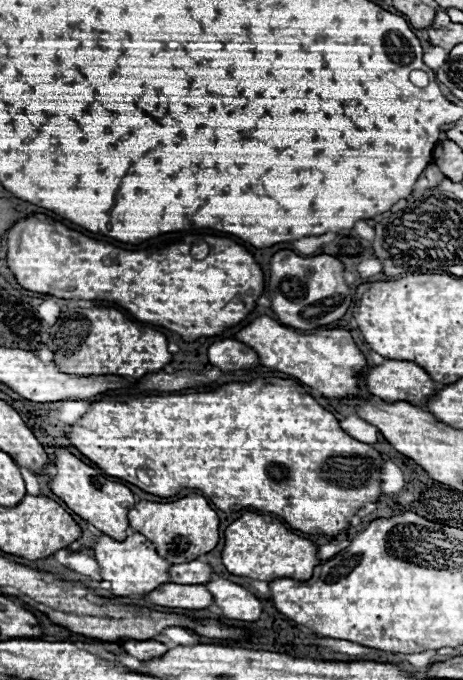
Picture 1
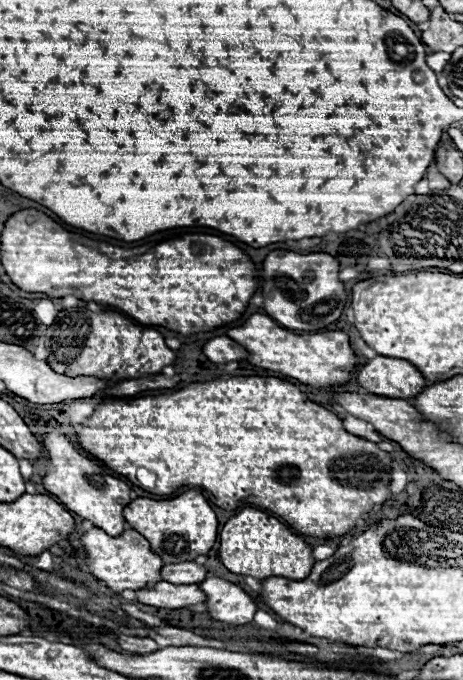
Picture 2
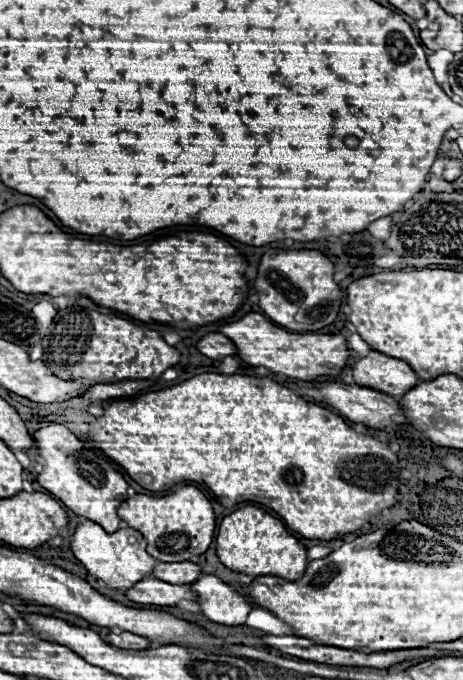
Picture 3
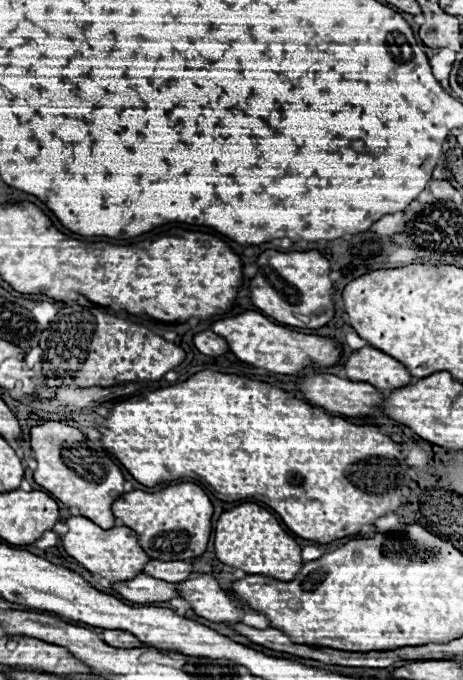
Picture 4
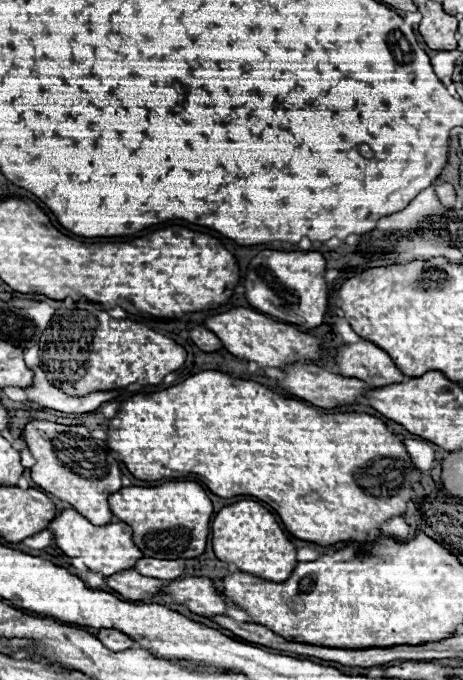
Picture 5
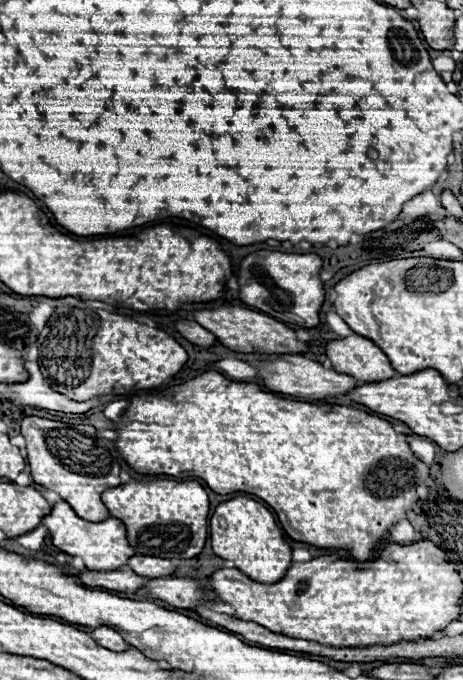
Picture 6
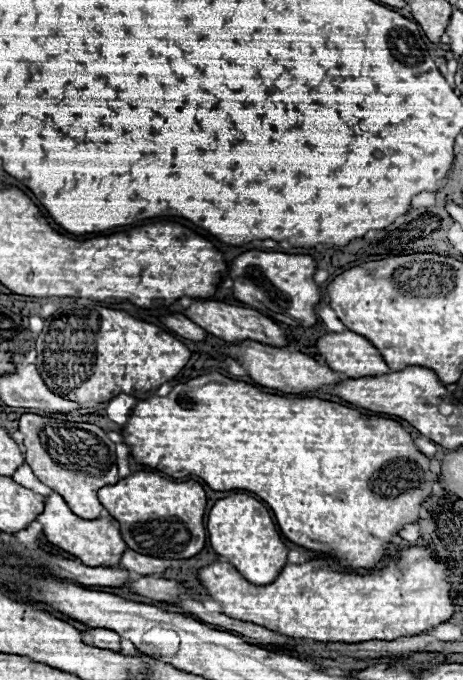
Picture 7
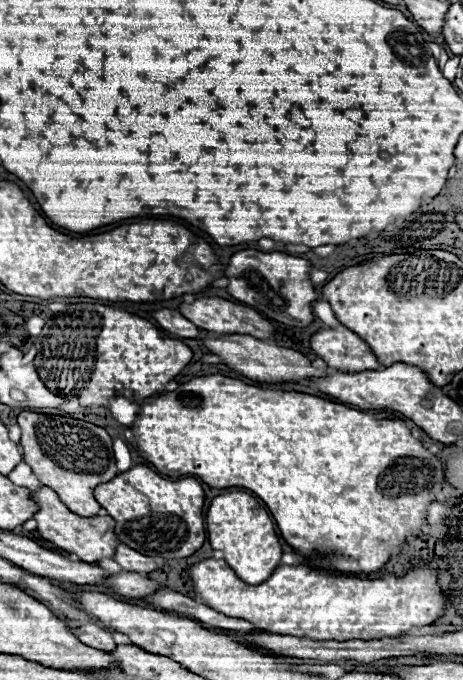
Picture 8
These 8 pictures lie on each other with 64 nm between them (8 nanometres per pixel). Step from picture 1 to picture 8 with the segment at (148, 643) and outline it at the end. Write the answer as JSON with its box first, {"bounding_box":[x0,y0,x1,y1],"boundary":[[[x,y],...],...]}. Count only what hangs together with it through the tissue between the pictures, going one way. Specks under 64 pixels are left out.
{"bounding_box":[74,624,116,652],"boundary":[[[86,624],[80,628],[74,628],[74,634],[78,636],[78,640],[90,648],[98,648],[98,650],[106,650],[110,652],[116,644],[112,640],[112,636],[108,632],[104,632],[102,628],[98,628],[96,624]]]}

